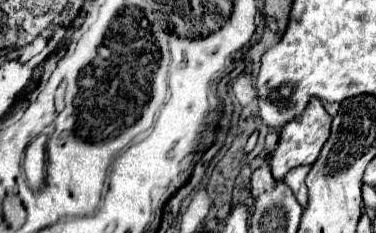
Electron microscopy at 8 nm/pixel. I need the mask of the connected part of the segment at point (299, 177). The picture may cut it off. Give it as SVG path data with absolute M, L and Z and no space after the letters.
M297 166L293 168L287 176L285 176L285 182L287 186L293 190L297 202L305 208L307 204L307 186L305 186L305 176L309 174L309 166Z

